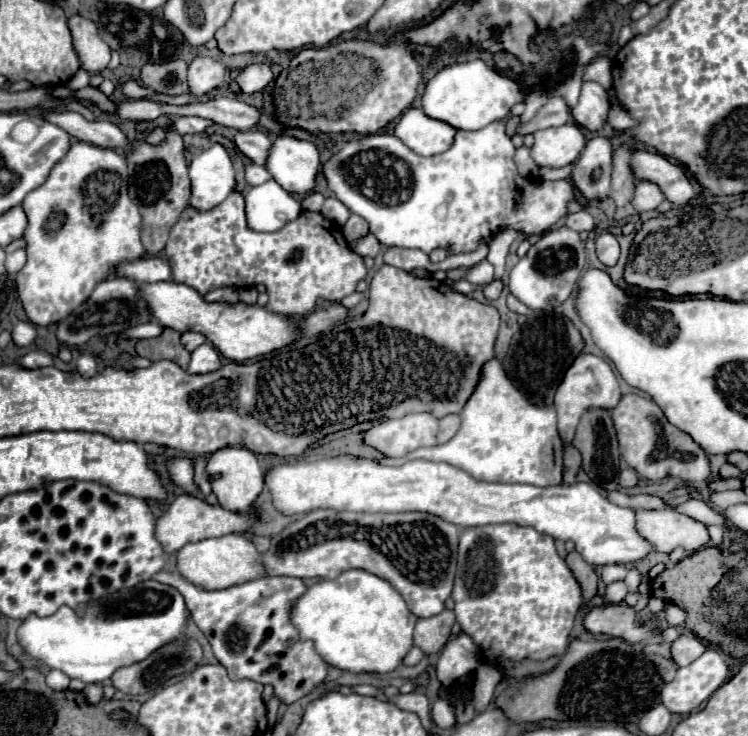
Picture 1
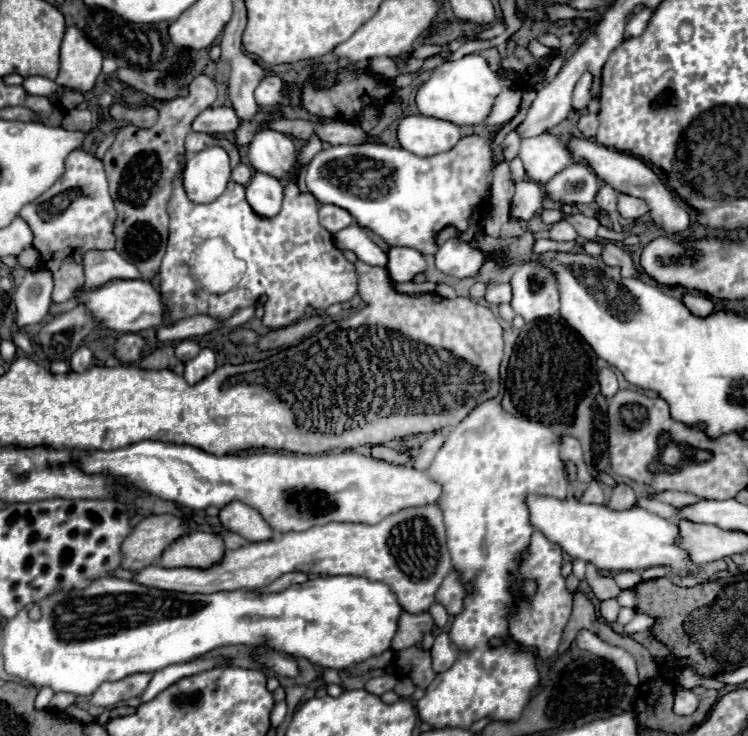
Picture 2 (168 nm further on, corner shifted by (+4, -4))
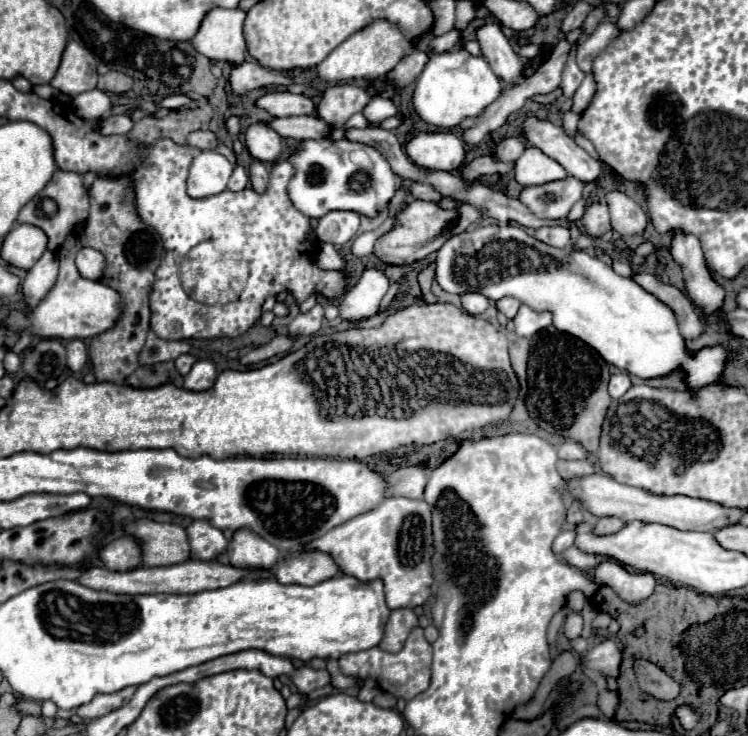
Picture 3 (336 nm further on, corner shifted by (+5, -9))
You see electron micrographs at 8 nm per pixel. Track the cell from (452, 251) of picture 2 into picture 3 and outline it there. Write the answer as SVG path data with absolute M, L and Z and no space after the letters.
M491 225L491 227L479 227L475 231L463 231L447 239L447 243L437 251L435 263L437 263L435 279L441 289L459 295L477 291L489 297L491 301L511 295L521 303L527 303L531 309L551 311L555 315L555 327L559 331L579 337L581 341L591 345L603 357L603 361L615 365L619 371L627 371L641 379L661 379L681 369L685 373L683 381L691 397L697 397L699 389L705 389L707 385L731 385L729 381L723 379L723 371L731 355L729 347L709 345L699 351L689 351L683 335L679 333L675 313L671 313L667 305L663 305L655 295L639 287L633 279L617 275L607 263L587 255L585 251L569 249L569 247L555 249L537 241L535 237L529 237L523 229L511 225L507 227Z

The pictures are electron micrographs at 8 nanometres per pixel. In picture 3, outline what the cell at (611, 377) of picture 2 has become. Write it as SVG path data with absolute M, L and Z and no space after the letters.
M627 373L611 375L611 381L609 381L609 395L611 395L613 399L619 399L629 387L631 387L631 381L629 381L629 375L627 375Z

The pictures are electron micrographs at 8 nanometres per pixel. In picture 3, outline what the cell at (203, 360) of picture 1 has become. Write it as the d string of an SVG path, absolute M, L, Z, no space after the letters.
M199 359L191 371L185 375L185 389L189 391L205 391L215 383L217 369L211 359Z

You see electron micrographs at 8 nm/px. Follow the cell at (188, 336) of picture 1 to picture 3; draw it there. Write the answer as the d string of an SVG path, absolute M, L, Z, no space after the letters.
M187 353L187 355L179 355L179 357L175 359L175 367L177 367L177 371L179 371L181 375L187 375L193 363L195 363L195 357L189 355L189 353Z

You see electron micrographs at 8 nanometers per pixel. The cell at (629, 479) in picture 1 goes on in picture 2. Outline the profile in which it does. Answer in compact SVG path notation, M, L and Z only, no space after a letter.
M618 484L606 506L612 510L630 510L634 506L634 502L636 502L634 488L630 484Z

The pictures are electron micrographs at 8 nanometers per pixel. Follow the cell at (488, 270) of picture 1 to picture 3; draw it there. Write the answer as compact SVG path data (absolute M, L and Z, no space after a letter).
M465 293L461 297L461 303L463 303L463 309L471 315L479 315L489 307L489 299L483 297L481 293Z

